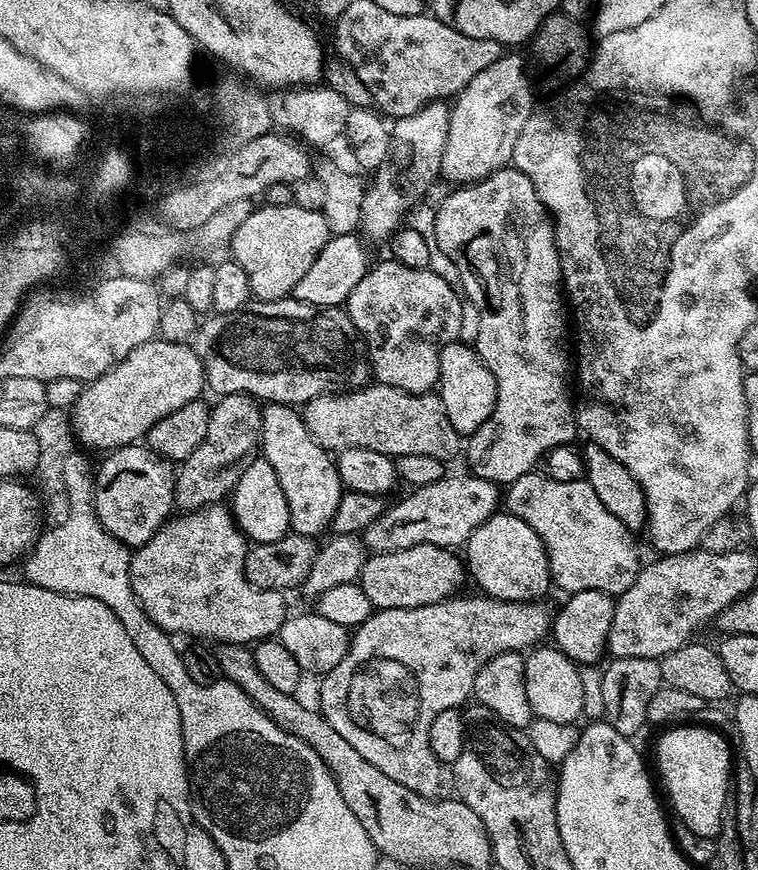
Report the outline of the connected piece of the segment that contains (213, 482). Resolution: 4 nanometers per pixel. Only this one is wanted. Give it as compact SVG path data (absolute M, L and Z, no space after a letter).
M222 396L211 405L206 426L206 438L202 446L190 454L176 468L177 509L193 512L195 508L205 508L207 504L221 503L235 488L245 461L257 451L260 443L261 405L253 397Z

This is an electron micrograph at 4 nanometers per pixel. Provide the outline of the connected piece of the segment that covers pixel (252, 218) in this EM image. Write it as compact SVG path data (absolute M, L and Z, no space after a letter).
M297 202L288 205L253 207L251 214L238 226L230 241L231 259L246 272L249 288L256 300L283 300L298 286L302 274L314 266L314 258L330 238L326 218L315 207L303 208Z

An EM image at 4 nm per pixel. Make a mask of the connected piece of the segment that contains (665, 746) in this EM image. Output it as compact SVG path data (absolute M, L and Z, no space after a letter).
M672 726L660 736L656 744L656 768L660 771L660 780L664 783L664 792L676 811L675 819L685 824L694 834L716 838L720 833L720 819L726 803L726 792L733 779L732 762L734 759L733 749L727 740L711 726Z

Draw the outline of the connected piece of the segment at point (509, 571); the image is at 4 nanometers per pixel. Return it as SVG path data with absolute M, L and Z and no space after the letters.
M506 510L497 511L470 534L466 551L467 575L476 579L480 587L477 589L483 595L506 602L530 602L544 598L550 589L552 575L548 569L548 555L538 534L534 534L522 518L511 516Z

